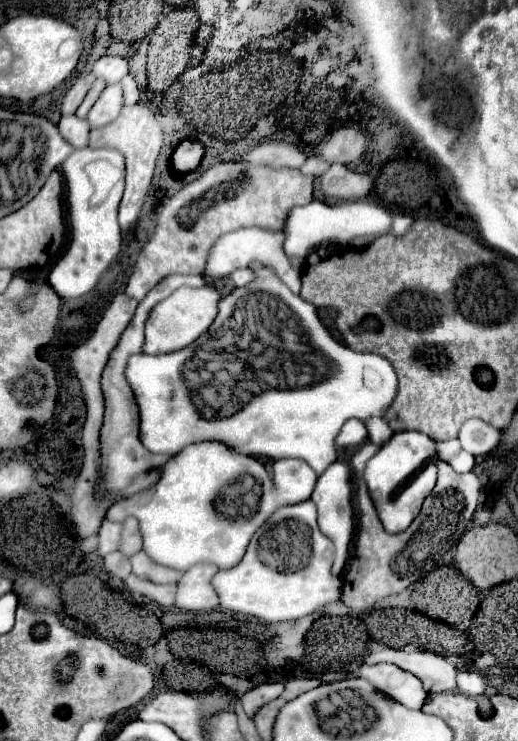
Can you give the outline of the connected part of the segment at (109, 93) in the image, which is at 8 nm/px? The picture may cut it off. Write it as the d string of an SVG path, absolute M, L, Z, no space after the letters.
M107 83L101 99L93 105L93 109L87 115L87 121L91 127L103 127L115 117L119 117L119 111L123 109L123 83Z

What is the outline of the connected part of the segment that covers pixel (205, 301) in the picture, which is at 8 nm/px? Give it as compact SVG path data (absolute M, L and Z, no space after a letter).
M213 285L203 287L181 287L173 291L165 301L155 305L155 311L151 311L145 327L145 353L147 355L159 355L159 353L171 353L187 347L199 335L203 335L211 323L215 321L215 315L219 311L219 291Z

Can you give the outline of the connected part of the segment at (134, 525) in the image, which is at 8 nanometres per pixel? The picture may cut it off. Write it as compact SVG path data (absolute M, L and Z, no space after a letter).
M131 519L131 521L127 521L127 525L123 529L123 551L127 555L133 555L141 549L143 549L143 537L139 533L139 523L135 519Z

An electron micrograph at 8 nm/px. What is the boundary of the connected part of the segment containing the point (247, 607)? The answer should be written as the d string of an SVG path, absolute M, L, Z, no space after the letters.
M315 503L279 507L253 535L239 565L219 571L213 587L219 595L221 611L247 613L267 623L301 619L323 609L341 597L343 581L331 575L333 543L317 527Z

